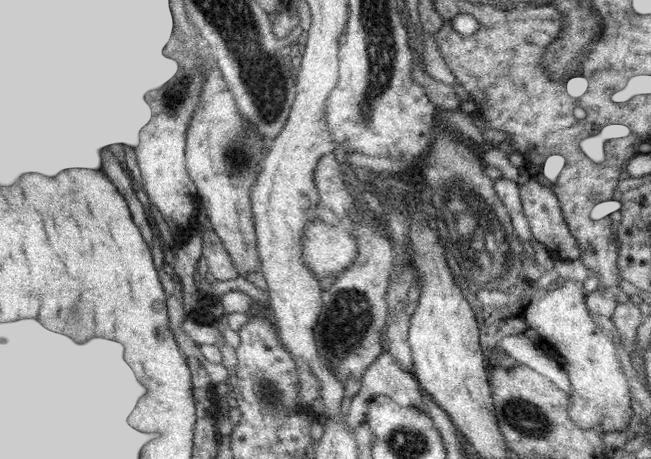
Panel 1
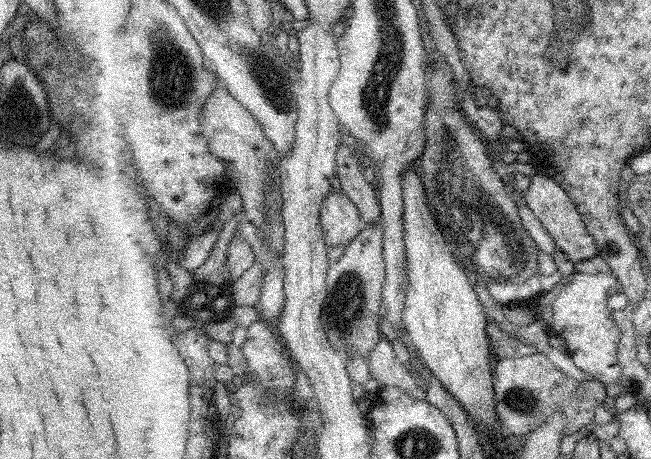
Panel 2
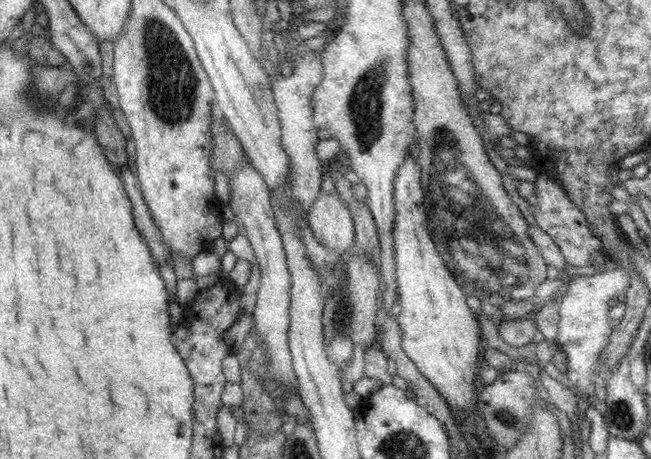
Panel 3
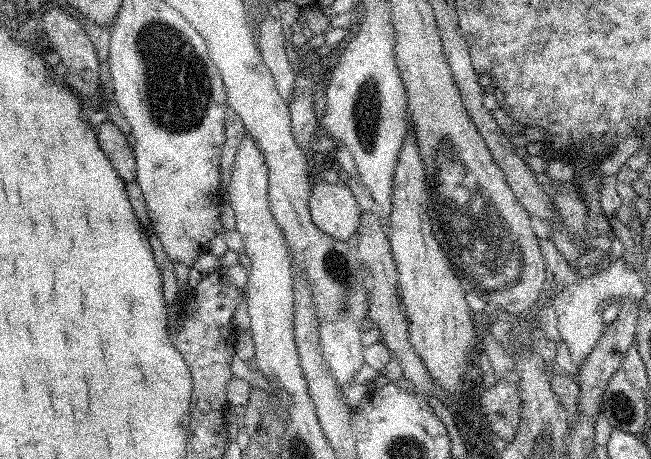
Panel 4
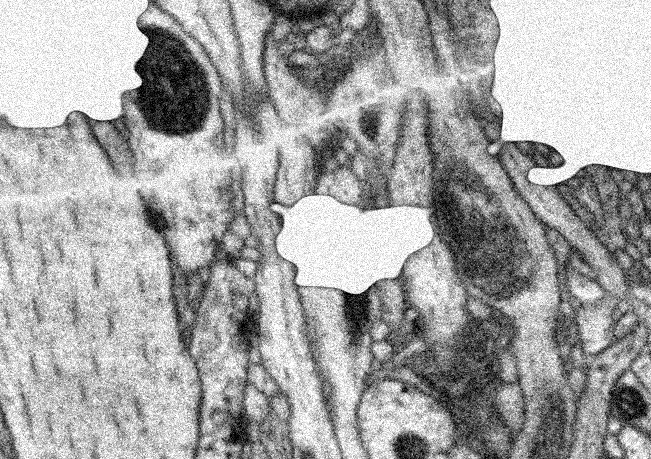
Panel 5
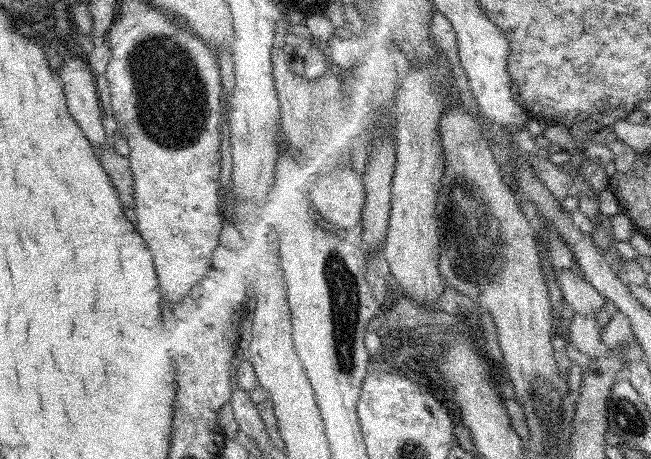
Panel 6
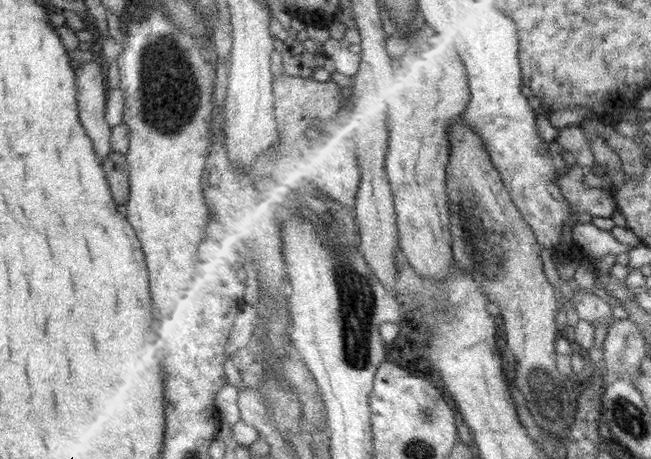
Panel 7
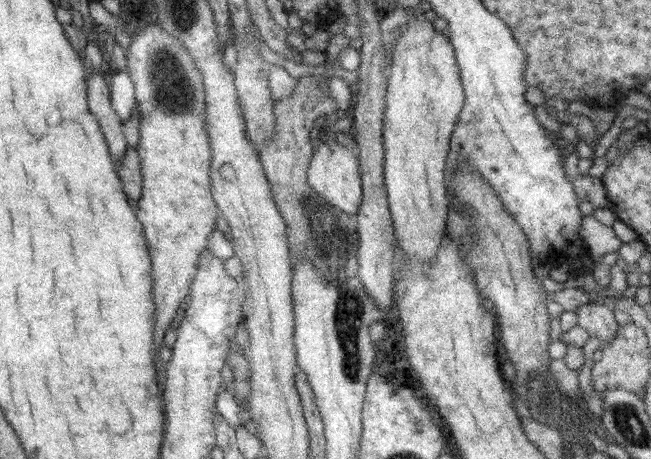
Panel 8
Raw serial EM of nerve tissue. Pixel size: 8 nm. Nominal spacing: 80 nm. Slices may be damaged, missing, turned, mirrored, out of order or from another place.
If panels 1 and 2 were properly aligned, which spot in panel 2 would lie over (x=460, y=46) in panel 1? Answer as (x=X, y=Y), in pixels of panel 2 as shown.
(x=469, y=37)

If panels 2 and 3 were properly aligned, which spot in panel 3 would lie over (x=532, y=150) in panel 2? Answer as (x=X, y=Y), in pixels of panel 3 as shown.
(x=529, y=155)

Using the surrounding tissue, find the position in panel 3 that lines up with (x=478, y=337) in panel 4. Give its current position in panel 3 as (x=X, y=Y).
(x=478, y=340)

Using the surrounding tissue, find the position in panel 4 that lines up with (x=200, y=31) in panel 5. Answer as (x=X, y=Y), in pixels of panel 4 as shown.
(x=204, y=25)

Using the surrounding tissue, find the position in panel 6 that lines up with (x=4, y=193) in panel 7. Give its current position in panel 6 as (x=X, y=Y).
(x=8, y=195)

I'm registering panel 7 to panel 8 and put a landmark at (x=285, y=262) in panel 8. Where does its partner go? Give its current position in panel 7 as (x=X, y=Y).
(x=284, y=251)

